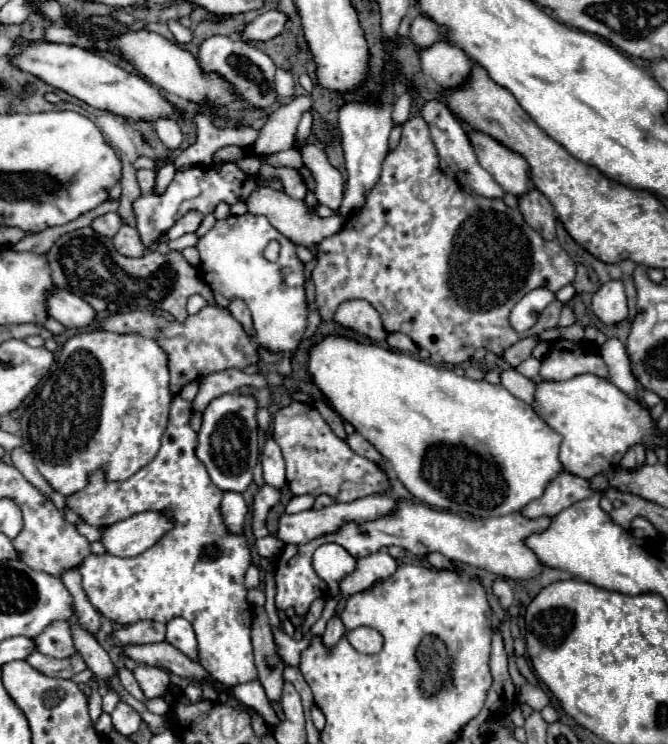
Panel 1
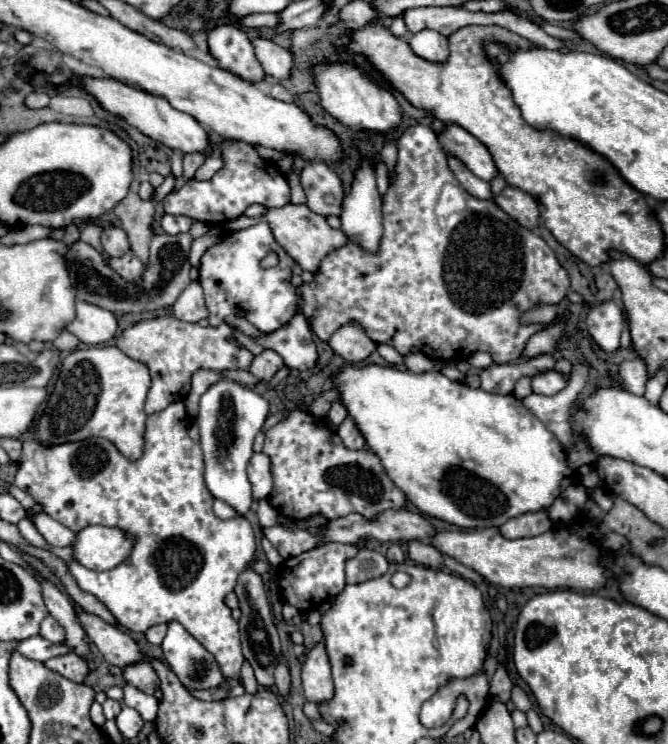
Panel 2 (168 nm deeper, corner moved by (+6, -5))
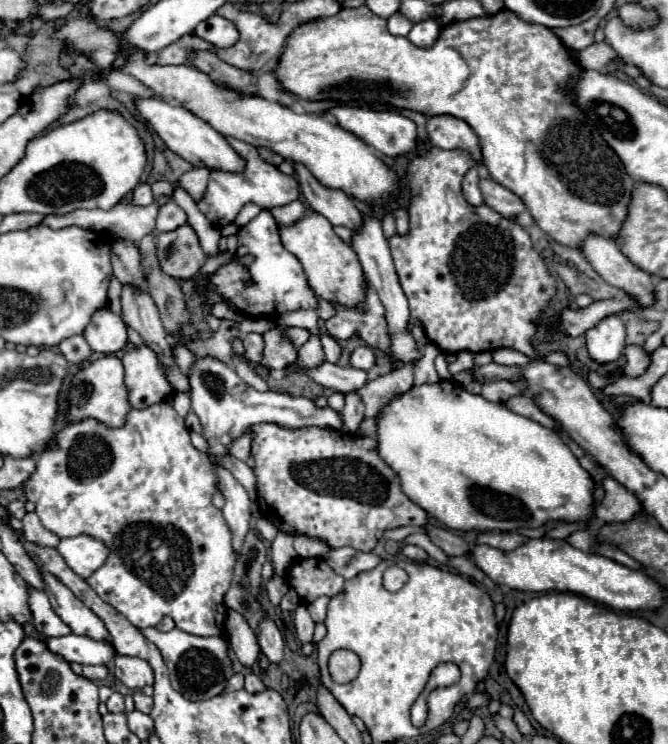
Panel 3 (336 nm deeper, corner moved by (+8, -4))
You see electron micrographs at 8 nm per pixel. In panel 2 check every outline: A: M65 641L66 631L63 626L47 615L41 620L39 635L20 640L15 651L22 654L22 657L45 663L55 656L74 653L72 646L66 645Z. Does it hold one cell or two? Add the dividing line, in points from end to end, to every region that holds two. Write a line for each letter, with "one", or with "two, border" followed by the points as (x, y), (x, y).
A: two, border (38, 635), (42, 635), (54, 643), (64, 642)

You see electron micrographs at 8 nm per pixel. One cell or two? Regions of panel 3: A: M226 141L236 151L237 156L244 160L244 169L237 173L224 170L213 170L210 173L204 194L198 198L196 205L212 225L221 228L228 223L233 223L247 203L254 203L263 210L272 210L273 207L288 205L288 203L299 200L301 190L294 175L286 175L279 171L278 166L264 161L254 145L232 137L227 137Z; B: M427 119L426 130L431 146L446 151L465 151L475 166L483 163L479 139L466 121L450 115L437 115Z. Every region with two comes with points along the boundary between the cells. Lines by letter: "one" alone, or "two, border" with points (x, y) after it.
A: one
B: one

